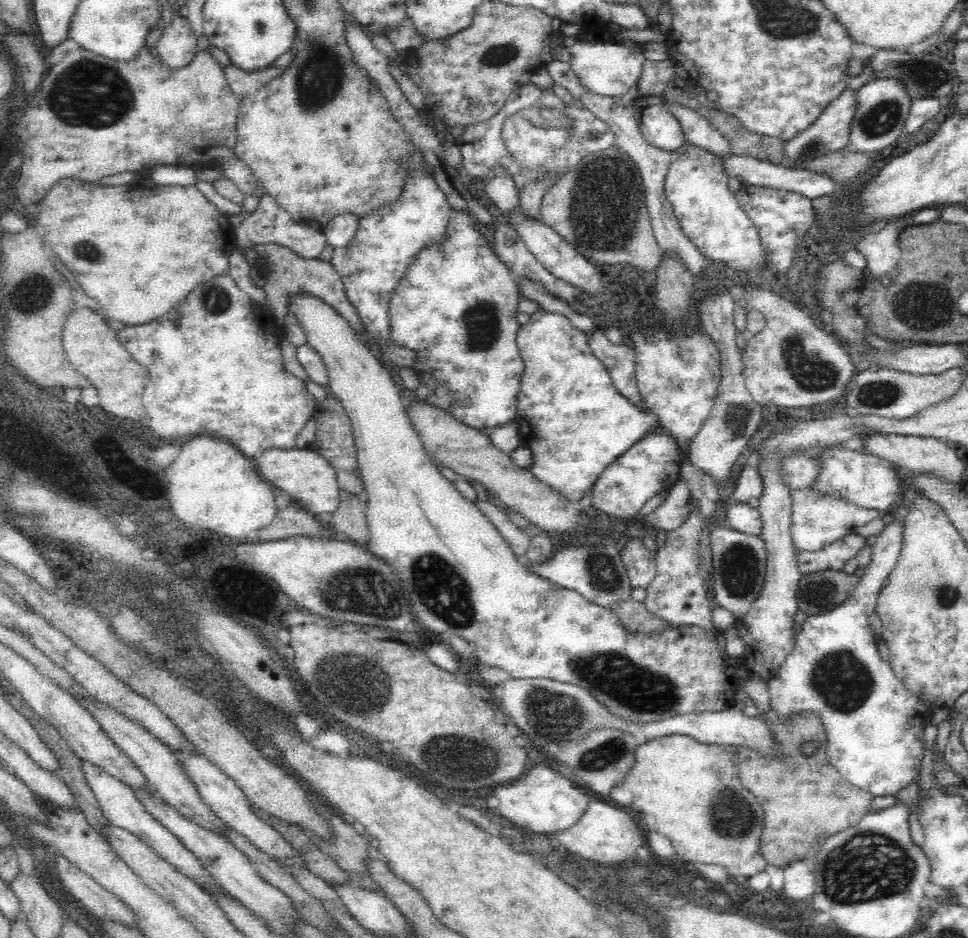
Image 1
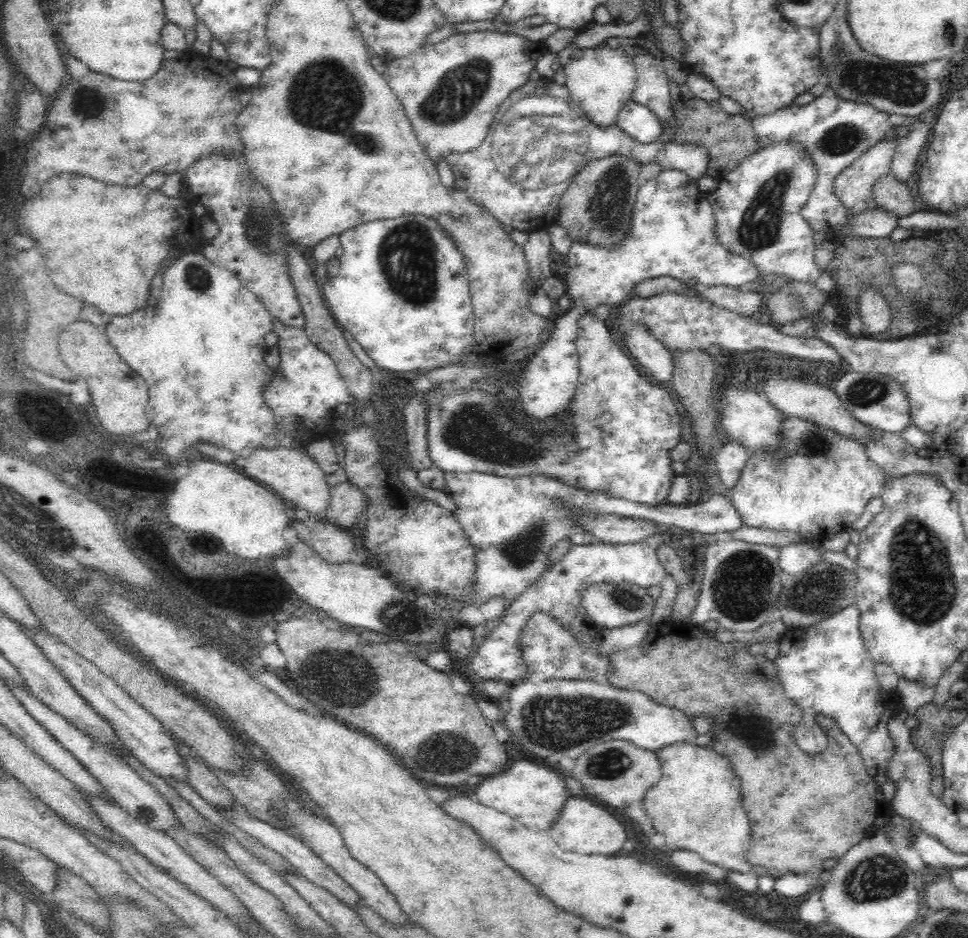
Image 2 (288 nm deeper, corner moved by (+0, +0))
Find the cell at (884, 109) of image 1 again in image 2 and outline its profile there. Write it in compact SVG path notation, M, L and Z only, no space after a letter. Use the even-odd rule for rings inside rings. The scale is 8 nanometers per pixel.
M818 96L814 102L804 106L788 106L778 112L772 112L768 116L756 116L752 122L754 134L758 138L760 150L778 144L778 142L790 142L800 144L804 152L808 152L808 158L814 162L818 170L818 182L800 210L800 214L808 220L812 230L824 232L826 240L838 242L844 238L888 238L896 228L898 220L902 216L896 216L892 212L884 212L882 208L866 210L858 216L850 216L848 210L844 210L842 202L834 196L834 180L842 172L846 172L868 148L878 144L880 140L886 140L892 132L896 132L894 126L888 122L890 112L880 112L872 104L856 102L856 100L842 100L832 96Z

